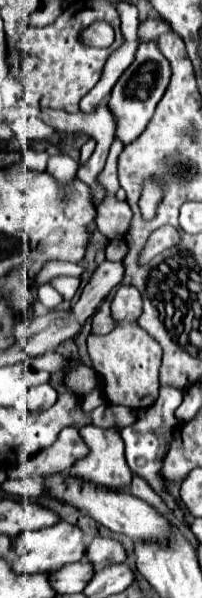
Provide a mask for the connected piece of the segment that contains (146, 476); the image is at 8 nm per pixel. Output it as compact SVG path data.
M160 387L160 397L156 399L156 403L138 411L136 423L122 429L122 439L126 445L126 461L132 473L142 477L154 489L154 493L166 503L166 507L174 513L174 517L184 523L184 513L178 501L168 493L166 479L162 479L162 463L164 463L166 451L170 449L170 437L174 433L174 427L178 425L178 421L174 419L174 411L178 409L180 403L182 403L182 391L174 387Z

